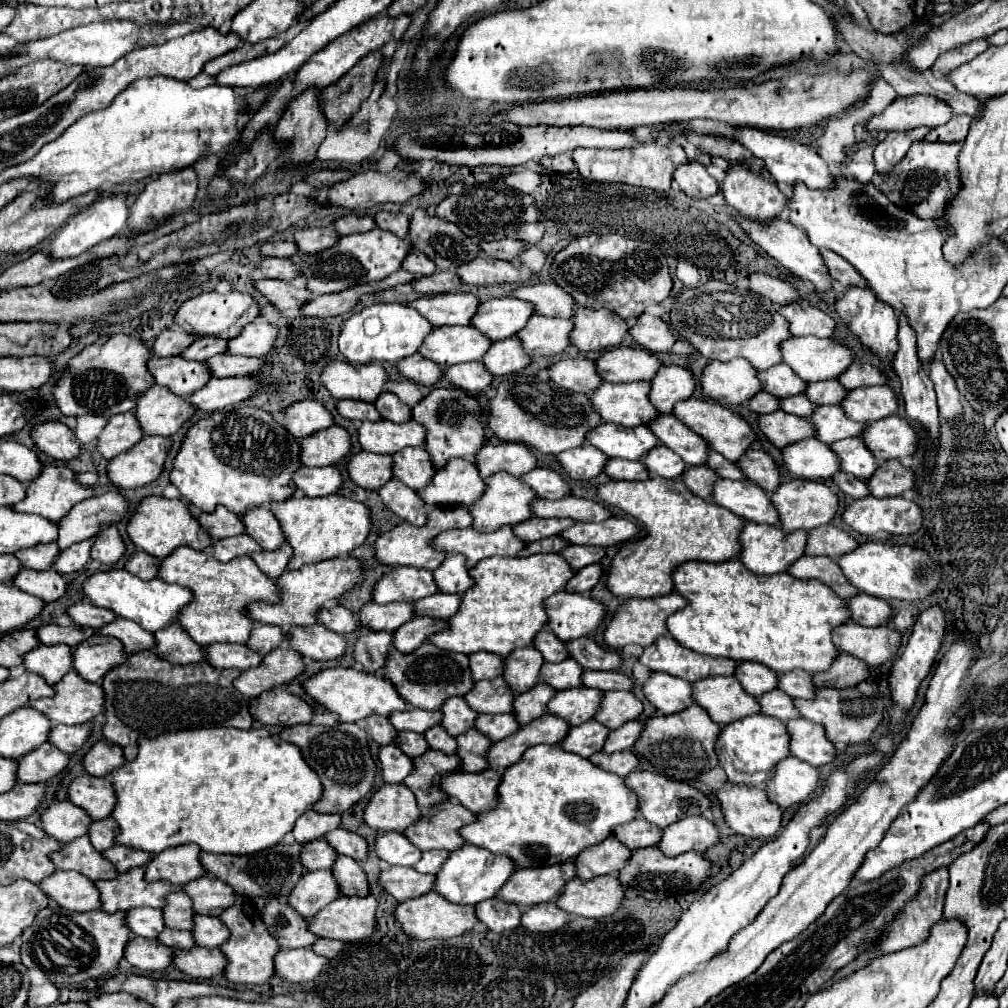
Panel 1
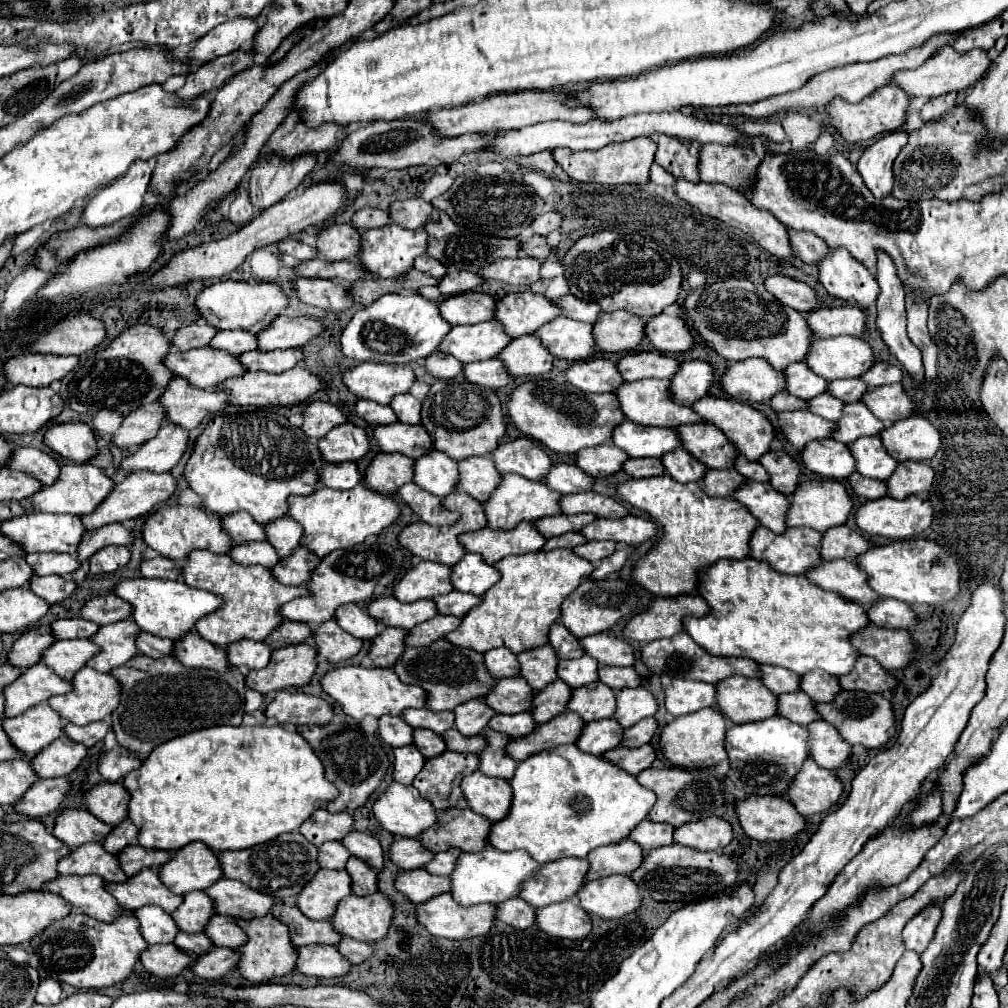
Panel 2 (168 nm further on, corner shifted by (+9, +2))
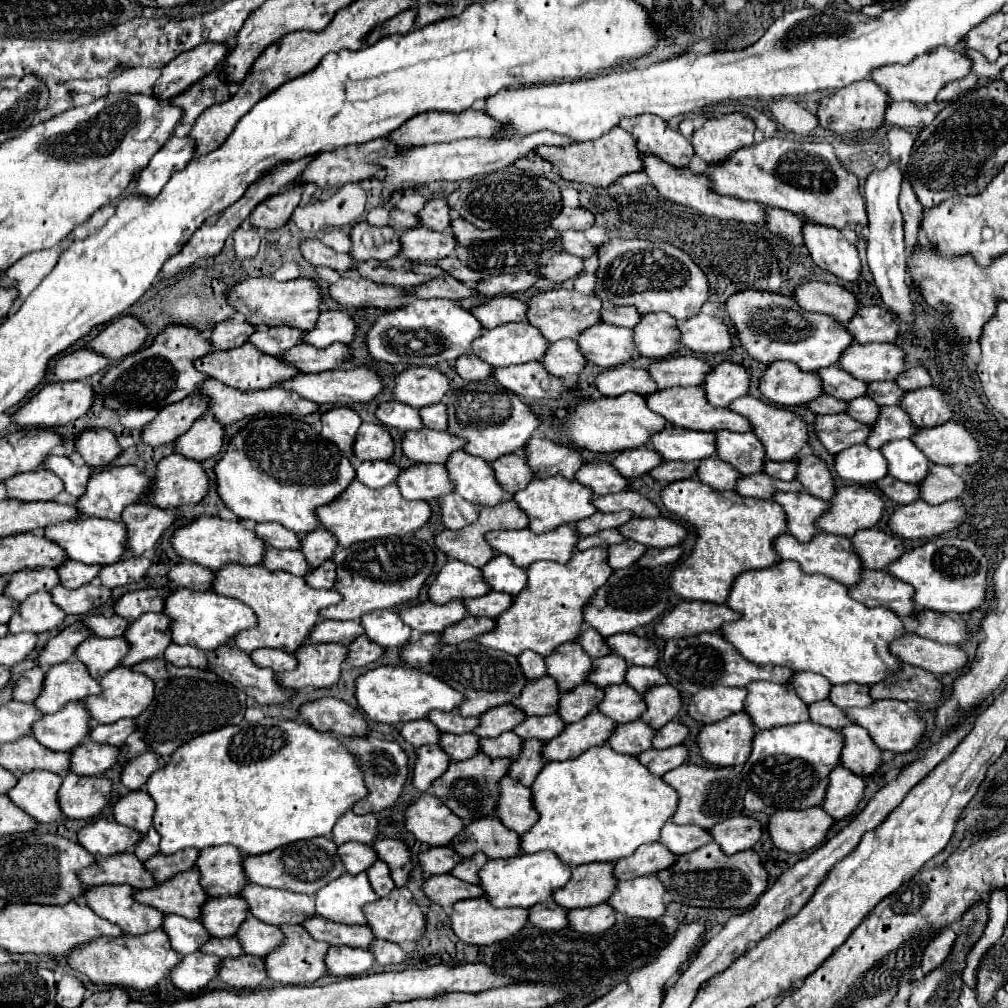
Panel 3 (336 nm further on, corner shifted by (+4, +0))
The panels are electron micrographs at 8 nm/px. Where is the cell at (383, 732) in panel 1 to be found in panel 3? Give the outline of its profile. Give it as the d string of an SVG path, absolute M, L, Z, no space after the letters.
M418 719L418 721L406 721L400 727L400 735L414 747L422 747L422 745L430 745L430 743L438 743L438 729L434 727L434 723L430 723L428 719Z

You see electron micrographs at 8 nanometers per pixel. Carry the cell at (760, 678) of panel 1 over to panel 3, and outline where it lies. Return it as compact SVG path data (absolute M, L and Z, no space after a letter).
M794 673L790 685L804 703L828 699L828 691L832 687L828 679L822 679L822 675L814 675L814 673Z

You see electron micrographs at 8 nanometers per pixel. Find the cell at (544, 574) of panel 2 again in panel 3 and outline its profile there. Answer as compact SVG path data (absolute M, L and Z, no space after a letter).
M592 547L586 551L576 551L570 563L542 561L526 569L526 587L512 597L512 605L500 613L494 621L494 631L482 633L476 641L488 649L506 651L510 655L520 655L530 649L542 657L550 655L558 645L574 641L582 627L582 607L592 597L592 593L606 583L612 569L606 563L606 547Z

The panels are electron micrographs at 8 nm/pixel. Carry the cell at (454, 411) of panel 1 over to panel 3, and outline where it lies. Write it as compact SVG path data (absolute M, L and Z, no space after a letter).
M492 377L484 381L472 381L470 387L458 389L444 399L448 411L448 433L454 437L462 437L466 441L464 451L468 455L480 457L484 461L498 459L508 453L516 453L524 449L532 431L540 425L538 417L530 411L530 407L512 391L502 389L494 383Z

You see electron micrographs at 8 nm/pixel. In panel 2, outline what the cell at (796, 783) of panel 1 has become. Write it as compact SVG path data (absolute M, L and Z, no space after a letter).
M807 759L789 787L789 797L801 815L815 815L829 811L841 797L843 783L829 771Z

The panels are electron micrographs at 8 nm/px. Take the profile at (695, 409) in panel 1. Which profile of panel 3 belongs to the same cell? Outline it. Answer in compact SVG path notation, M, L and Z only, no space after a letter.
M740 397L740 399L734 399L728 405L728 409L740 413L742 417L746 417L750 421L752 433L756 433L756 437L764 445L766 459L770 459L770 461L790 461L790 459L794 459L798 455L798 451L808 441L808 431L806 431L804 421L798 415L794 415L794 413L782 409L782 407L774 407L772 403L766 403L766 401L756 399L756 397Z

